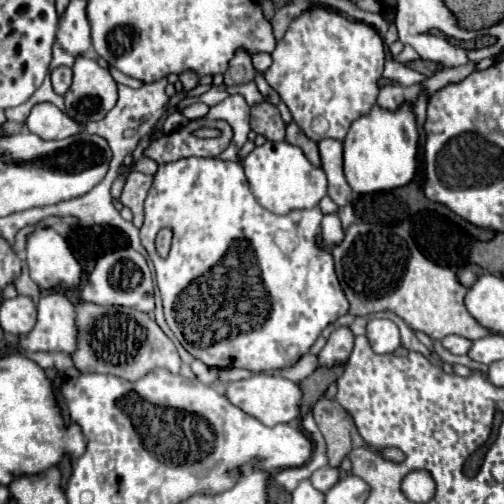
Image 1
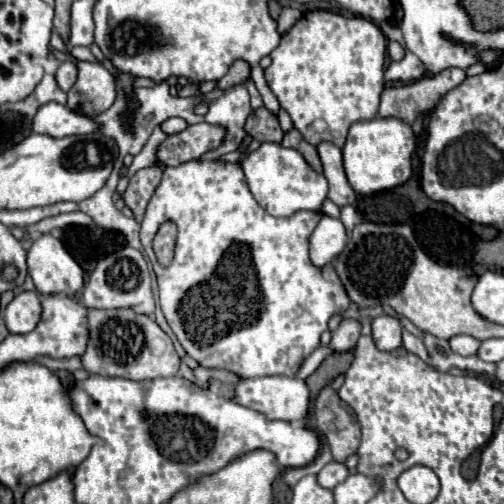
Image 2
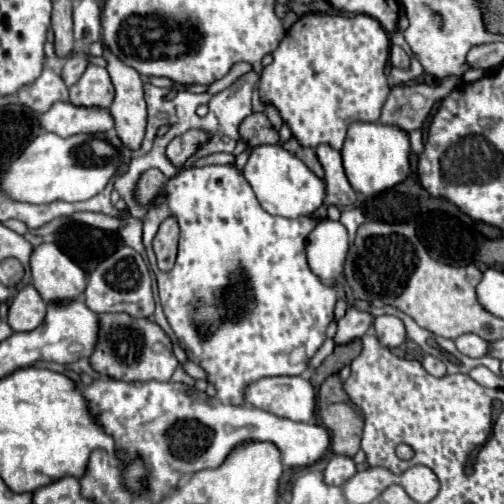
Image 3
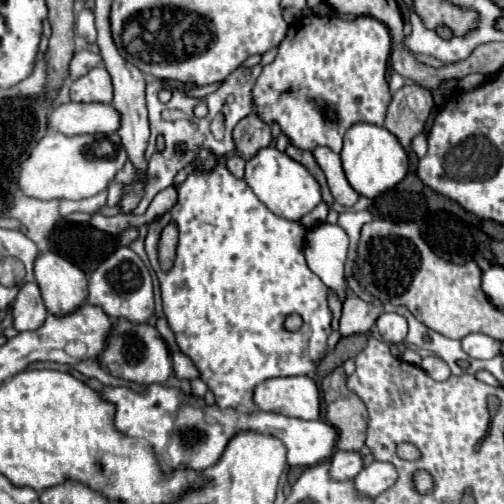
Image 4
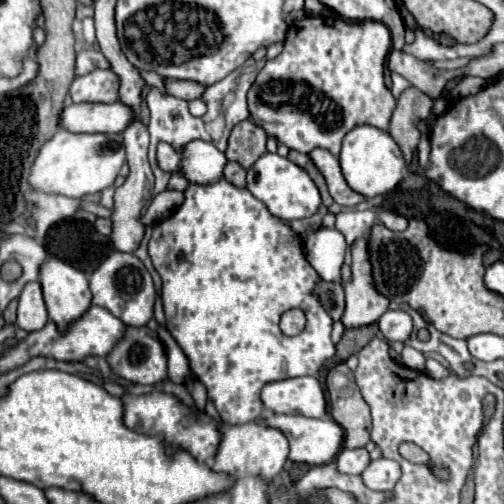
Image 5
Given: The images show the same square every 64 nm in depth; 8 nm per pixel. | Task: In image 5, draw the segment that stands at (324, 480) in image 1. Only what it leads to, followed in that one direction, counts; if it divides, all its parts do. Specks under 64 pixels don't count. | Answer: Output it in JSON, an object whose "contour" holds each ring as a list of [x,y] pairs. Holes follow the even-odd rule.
{"contour":[[[342,448],[336,456],[336,464],[342,474],[362,474],[370,464],[370,454],[366,448]]]}

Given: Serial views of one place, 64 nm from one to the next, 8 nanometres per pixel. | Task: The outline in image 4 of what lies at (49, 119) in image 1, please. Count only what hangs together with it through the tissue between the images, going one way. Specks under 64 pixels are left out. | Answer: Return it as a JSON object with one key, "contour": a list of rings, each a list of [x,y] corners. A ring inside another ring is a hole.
{"contour":[[[68,102],[48,114],[48,128],[66,136],[74,134],[110,134],[120,128],[120,112],[112,104],[76,104]]]}

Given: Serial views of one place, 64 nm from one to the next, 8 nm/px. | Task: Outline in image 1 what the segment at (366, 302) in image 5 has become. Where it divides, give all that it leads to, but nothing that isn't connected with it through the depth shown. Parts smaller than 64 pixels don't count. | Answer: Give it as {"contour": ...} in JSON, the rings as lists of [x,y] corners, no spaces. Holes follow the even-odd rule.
{"contour":[[[342,326],[338,330],[334,330],[326,342],[326,346],[322,348],[322,352],[318,354],[320,358],[320,366],[336,366],[348,360],[350,352],[354,348],[354,334],[348,326]]]}

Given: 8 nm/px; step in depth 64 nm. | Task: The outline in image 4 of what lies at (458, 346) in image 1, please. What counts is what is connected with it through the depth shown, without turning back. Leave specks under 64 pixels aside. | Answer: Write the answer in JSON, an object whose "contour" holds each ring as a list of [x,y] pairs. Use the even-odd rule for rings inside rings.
{"contour":[[[468,334],[466,338],[462,338],[462,348],[466,350],[466,354],[482,360],[502,354],[500,344],[502,344],[500,340],[492,340],[490,336],[480,336],[480,334]]]}

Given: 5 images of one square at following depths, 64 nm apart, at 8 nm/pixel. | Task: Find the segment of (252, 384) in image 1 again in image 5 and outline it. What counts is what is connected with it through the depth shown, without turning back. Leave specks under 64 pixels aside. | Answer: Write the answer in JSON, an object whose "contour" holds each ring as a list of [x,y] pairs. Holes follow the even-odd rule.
{"contour":[[[286,378],[270,382],[260,394],[264,408],[276,414],[302,414],[310,418],[326,418],[326,396],[318,378]]]}

